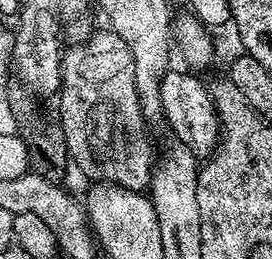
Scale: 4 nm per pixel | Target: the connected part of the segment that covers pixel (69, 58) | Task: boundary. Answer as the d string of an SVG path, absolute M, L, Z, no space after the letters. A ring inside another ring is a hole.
M103 28L103 30L98 32L96 30L85 42L69 45L67 49L63 51L60 59L60 84L61 88L58 93L58 101L60 100L60 115L58 115L58 121L62 128L62 132L66 136L66 148L68 149L71 165L75 167L75 169L82 171L85 178L91 180L93 183L112 183L128 190L139 192L147 191L152 185L152 172L154 169L152 142L148 139L147 132L144 131L146 119L144 113L140 111L139 96L138 92L135 90L134 56L131 55L122 37L118 36L112 29Z

